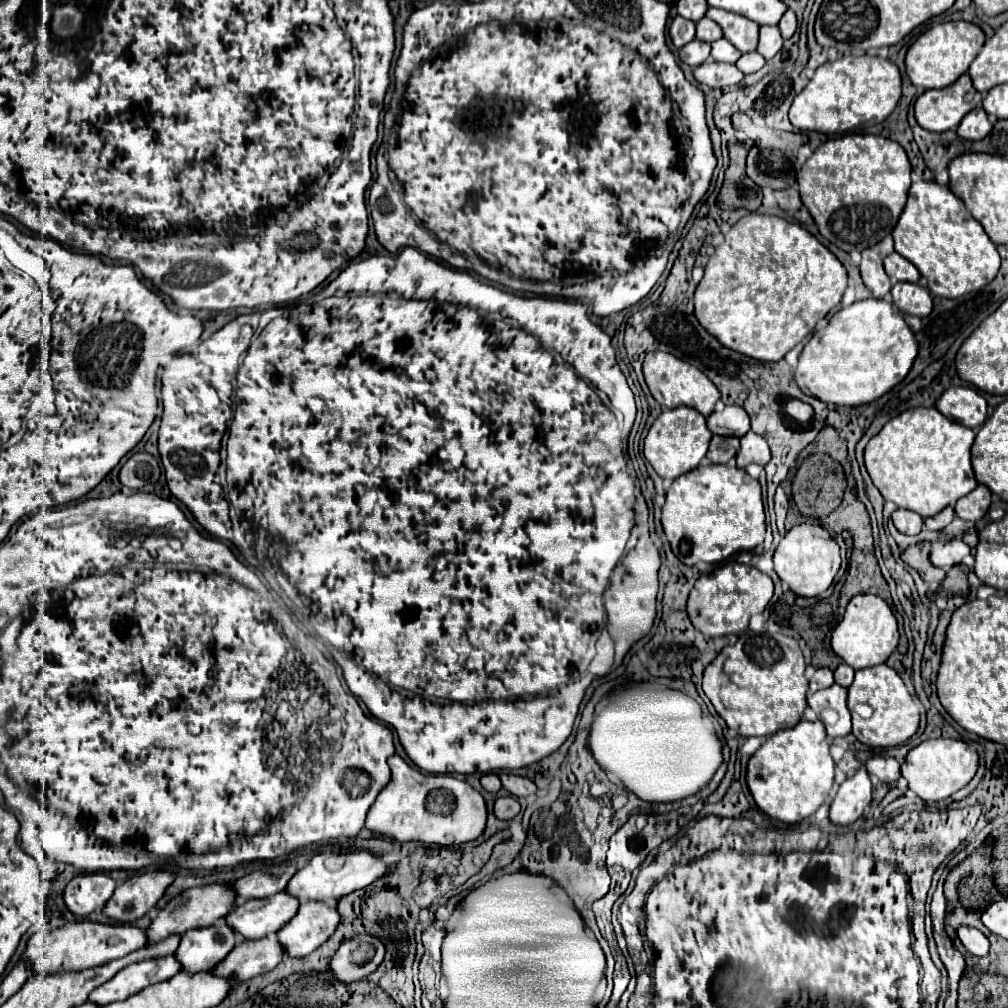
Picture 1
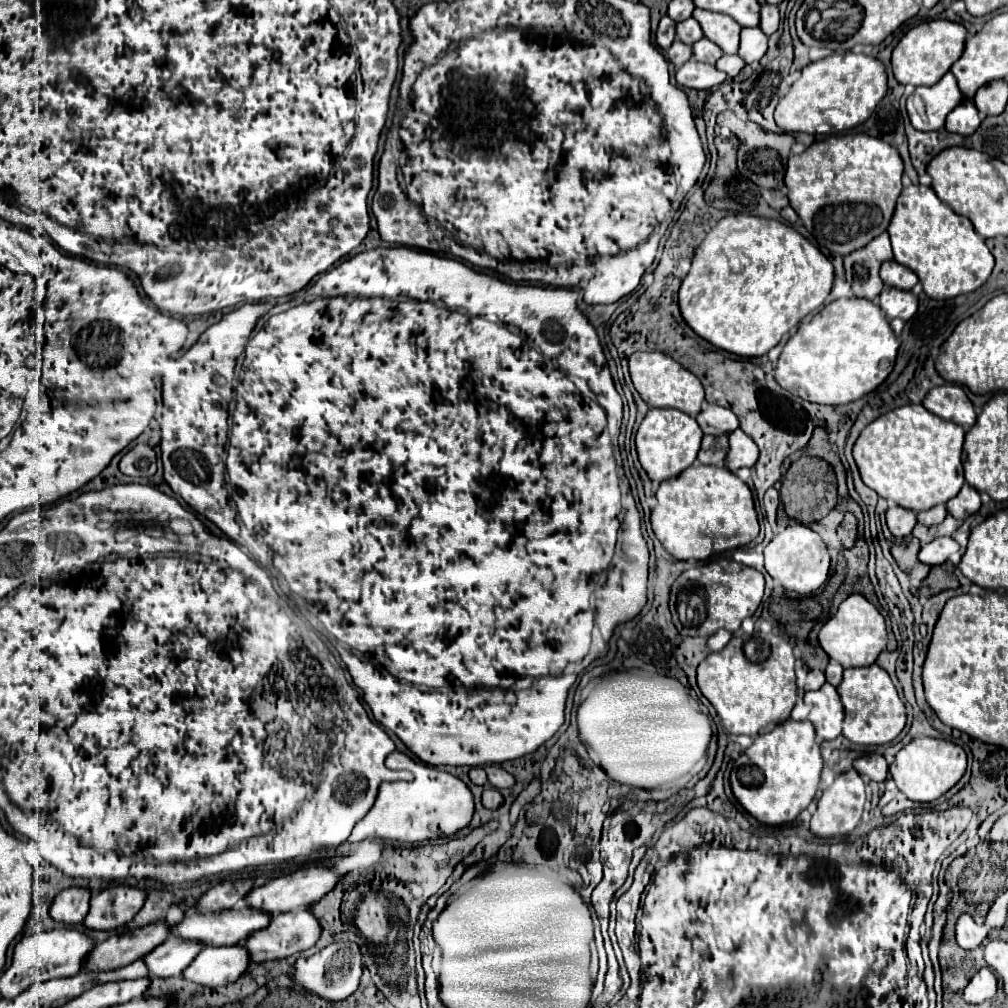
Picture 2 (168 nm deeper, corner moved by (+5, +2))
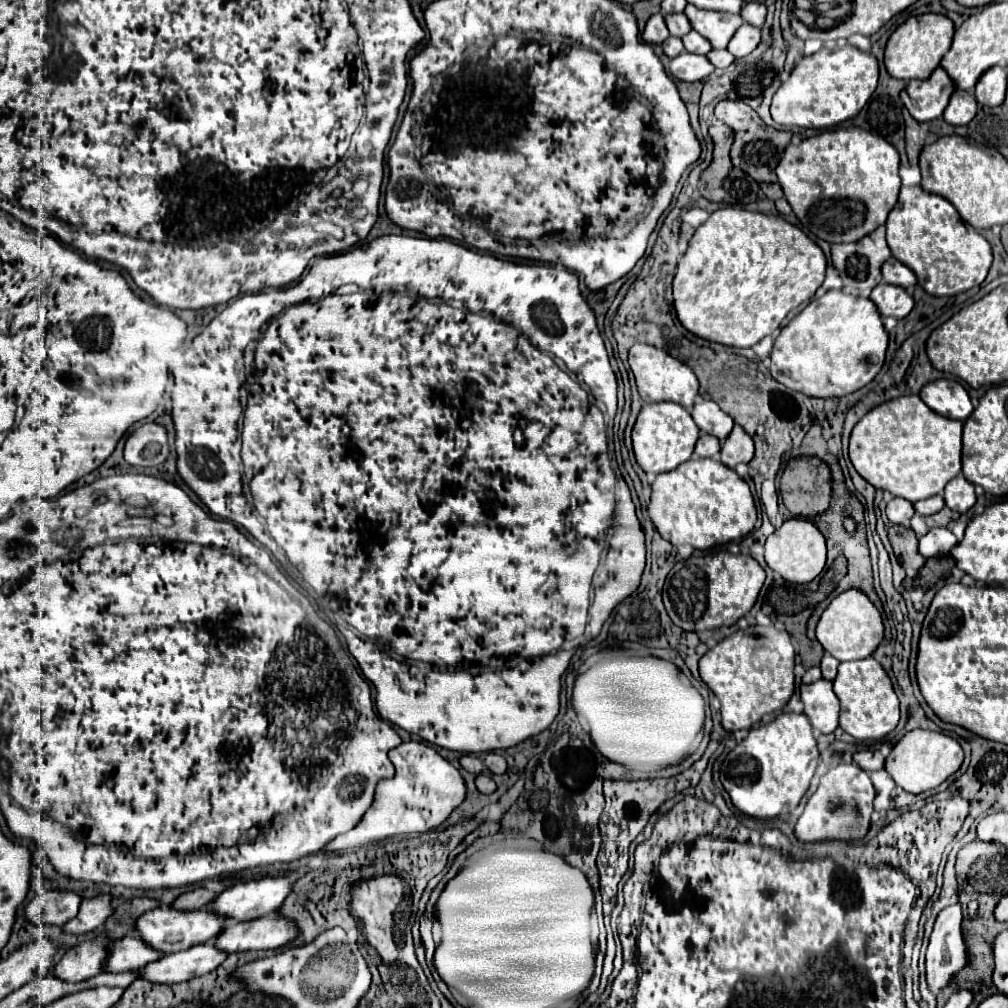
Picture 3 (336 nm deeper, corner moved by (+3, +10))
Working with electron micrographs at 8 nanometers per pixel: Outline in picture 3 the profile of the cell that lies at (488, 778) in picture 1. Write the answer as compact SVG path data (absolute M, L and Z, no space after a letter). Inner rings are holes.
M464 754L460 756L460 766L472 774L480 774L484 770L484 764L480 762L480 758L476 754Z

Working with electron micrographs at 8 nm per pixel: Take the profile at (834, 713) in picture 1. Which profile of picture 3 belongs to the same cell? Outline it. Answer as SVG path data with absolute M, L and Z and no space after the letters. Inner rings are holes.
M818 680L800 686L804 714L808 716L814 730L820 734L832 734L838 728L838 700L830 680Z

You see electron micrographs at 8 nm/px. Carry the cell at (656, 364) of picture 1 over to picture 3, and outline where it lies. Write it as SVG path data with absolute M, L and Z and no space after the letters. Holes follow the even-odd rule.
M650 344L632 346L628 360L630 360L630 368L636 378L638 394L644 402L668 400L668 402L676 402L676 404L684 406L686 410L692 410L696 396L698 396L698 378L686 364L682 364L680 360L672 358L668 352L654 348Z

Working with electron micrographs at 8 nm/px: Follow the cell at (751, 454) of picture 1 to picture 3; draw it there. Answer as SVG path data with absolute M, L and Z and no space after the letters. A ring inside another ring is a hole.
M740 426L732 428L732 432L728 434L728 438L722 444L720 456L722 456L720 462L724 466L728 466L728 468L734 468L740 462L748 464L752 460L752 456L754 456L754 442L744 432L744 428L740 428Z

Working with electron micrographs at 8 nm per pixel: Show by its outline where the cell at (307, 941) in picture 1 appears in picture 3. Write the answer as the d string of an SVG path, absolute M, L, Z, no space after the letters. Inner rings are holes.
M256 918L248 922L226 924L214 940L214 948L222 952L242 952L242 950L268 950L282 948L296 938L296 924L286 918Z

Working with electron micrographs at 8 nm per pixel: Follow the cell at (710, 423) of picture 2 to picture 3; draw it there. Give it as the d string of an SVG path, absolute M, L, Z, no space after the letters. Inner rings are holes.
M712 400L698 402L692 410L692 418L702 432L708 432L718 440L724 440L734 426L734 420L726 412L722 412L720 406L714 404Z

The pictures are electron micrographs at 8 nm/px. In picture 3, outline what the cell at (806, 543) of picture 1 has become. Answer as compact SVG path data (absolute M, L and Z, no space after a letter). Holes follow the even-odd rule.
M790 518L774 534L768 536L766 564L774 572L778 572L786 582L796 582L796 584L812 582L826 566L826 540L812 522L804 518Z

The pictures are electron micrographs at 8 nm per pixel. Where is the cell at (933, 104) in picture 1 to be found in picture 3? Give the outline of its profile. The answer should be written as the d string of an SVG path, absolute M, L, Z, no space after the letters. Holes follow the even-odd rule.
M936 68L926 80L910 80L904 88L902 102L918 122L942 116L954 92L954 82L944 68Z

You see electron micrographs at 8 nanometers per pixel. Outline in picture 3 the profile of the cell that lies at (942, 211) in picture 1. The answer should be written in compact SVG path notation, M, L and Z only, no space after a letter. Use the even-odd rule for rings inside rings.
M920 186L900 190L900 198L886 220L886 242L892 256L906 264L916 274L918 284L932 296L956 296L982 284L992 264L992 250L988 240L970 224L966 224L948 200L924 192Z

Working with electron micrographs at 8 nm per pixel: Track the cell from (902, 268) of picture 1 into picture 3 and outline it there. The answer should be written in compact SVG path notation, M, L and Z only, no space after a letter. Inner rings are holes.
M888 258L884 262L882 278L884 278L886 284L894 284L894 286L900 286L900 288L916 286L916 274L912 270L908 270L908 266L898 262L896 258Z

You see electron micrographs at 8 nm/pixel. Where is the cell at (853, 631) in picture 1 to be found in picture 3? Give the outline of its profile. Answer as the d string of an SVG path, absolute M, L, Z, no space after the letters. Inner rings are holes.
M846 590L838 594L824 614L818 620L816 626L816 638L822 644L822 648L834 656L838 662L848 662L848 660L862 660L868 658L878 644L884 638L884 624L880 612L874 608L874 604L868 600L868 596L860 590Z

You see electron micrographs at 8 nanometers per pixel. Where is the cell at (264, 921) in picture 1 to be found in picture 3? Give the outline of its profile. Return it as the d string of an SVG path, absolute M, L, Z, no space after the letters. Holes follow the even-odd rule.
M158 906L154 910L144 912L138 920L136 920L136 934L140 940L144 940L150 948L158 950L158 952L180 952L180 950L188 950L190 946L196 944L206 944L212 938L216 938L222 932L222 920L220 916L216 916L214 912L208 910L194 910L194 912L178 912L174 908L168 906Z

